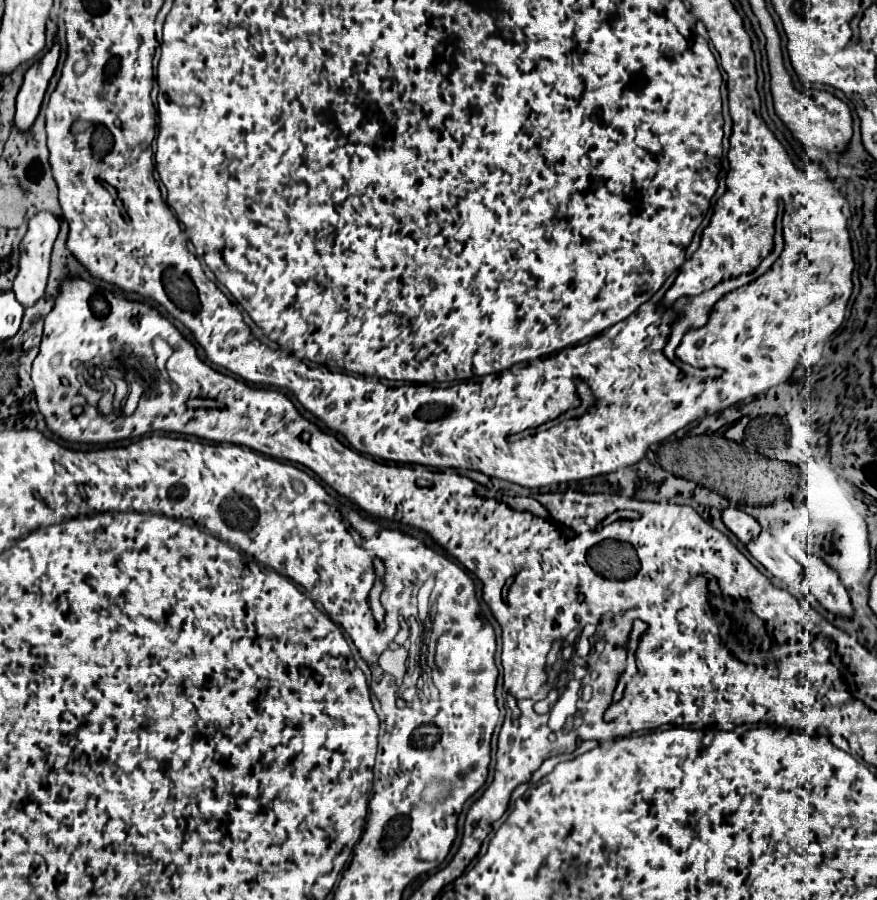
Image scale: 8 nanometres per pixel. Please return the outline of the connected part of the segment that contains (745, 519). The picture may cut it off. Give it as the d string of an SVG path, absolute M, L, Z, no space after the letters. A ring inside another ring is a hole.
M736 507L724 509L722 511L722 521L742 543L754 541L762 531L760 523L752 515L748 515L748 513L744 513L742 509L736 509Z

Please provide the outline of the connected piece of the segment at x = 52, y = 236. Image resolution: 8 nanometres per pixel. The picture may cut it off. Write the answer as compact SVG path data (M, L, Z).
M46 211L38 213L28 223L28 233L24 235L24 239L20 243L18 275L14 279L14 295L16 295L18 303L22 303L24 307L32 307L46 293L48 273L50 273L50 255L52 255L52 245L58 237L58 227L60 227L60 221L52 213L46 213Z

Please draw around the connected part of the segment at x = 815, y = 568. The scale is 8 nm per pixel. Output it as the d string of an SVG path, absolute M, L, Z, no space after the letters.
M814 559L812 565L804 571L802 585L830 613L836 613L844 619L852 617L854 611L852 611L852 603L850 603L846 587L842 585L838 573L830 565L826 565L822 559Z

